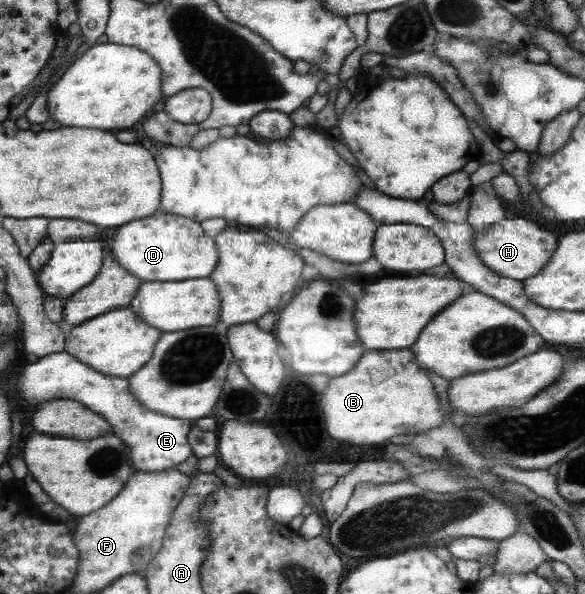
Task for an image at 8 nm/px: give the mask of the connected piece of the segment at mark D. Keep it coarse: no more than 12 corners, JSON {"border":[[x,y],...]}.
{"border":[[160,212],[120,226],[112,254],[146,282],[210,278],[218,244]]}

